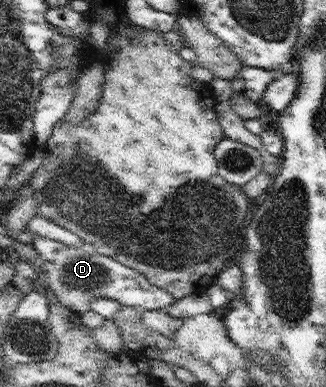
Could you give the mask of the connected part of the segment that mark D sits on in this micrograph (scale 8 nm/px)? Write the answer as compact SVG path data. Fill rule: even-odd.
M38 234L33 235L31 244L39 253L45 268L40 273L40 284L52 289L61 304L79 315L90 310L90 302L98 297L107 297L122 305L138 306L150 311L165 310L177 301L168 291L152 285L139 271L126 267L91 247L70 247Z

